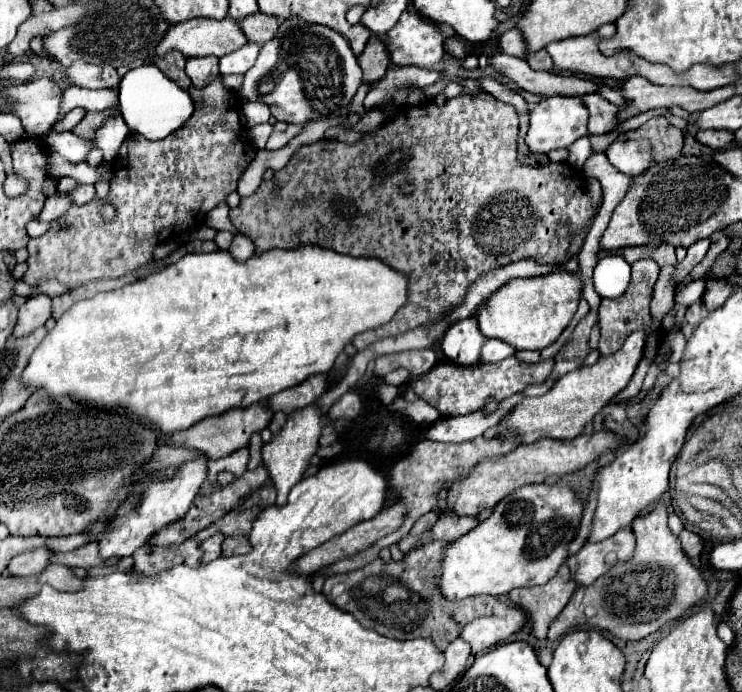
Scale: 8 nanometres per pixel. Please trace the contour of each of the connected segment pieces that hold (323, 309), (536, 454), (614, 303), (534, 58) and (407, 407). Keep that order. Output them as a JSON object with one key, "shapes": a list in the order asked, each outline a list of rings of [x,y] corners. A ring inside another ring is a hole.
{"shapes":[[[[299,247],[295,251],[267,251],[243,263],[235,263],[235,259],[227,255],[227,251],[187,253],[177,263],[171,263],[165,269],[157,271],[155,279],[151,275],[147,279],[135,281],[135,289],[119,289],[119,297],[93,297],[93,303],[89,303],[89,299],[81,299],[73,303],[71,309],[67,309],[61,315],[61,319],[57,319],[55,327],[45,335],[45,339],[33,351],[29,365],[21,375],[21,385],[35,387],[37,391],[45,391],[47,397],[51,399],[71,397],[81,405],[91,405],[101,409],[123,407],[127,409],[129,415],[143,419],[145,425],[167,435],[171,431],[191,427],[205,417],[213,417],[235,407],[251,407],[253,403],[263,401],[287,387],[299,385],[309,375],[327,373],[333,367],[337,355],[343,351],[343,347],[353,339],[353,335],[389,323],[395,311],[405,303],[405,299],[407,299],[407,279],[403,277],[403,273],[399,271],[395,273],[385,263],[379,263],[379,259],[355,259],[351,255],[341,255],[337,251],[323,251],[319,247]]],[[[599,431],[593,435],[579,435],[571,441],[539,439],[531,445],[517,445],[513,451],[497,457],[487,457],[477,463],[467,475],[453,481],[447,489],[447,507],[455,515],[477,515],[485,509],[493,509],[495,503],[507,497],[511,491],[527,483],[543,483],[547,477],[561,477],[583,469],[589,461],[597,459],[605,449],[617,447],[617,435],[611,431]]],[[[641,259],[635,261],[631,265],[633,273],[631,273],[631,283],[627,287],[627,291],[619,297],[619,299],[601,299],[601,307],[599,307],[599,325],[601,325],[601,339],[599,339],[599,351],[601,355],[611,355],[615,353],[621,345],[623,339],[631,333],[637,331],[643,323],[647,325],[647,335],[651,331],[651,315],[649,315],[649,301],[651,301],[651,293],[653,293],[653,285],[657,281],[659,275],[659,267],[655,261],[651,259]]],[[[543,49],[543,51],[537,51],[535,55],[529,55],[529,57],[527,57],[527,63],[529,63],[529,67],[535,69],[535,71],[549,71],[549,69],[553,69],[551,57],[547,55],[545,49]]],[[[399,397],[393,401],[391,409],[405,413],[411,421],[421,423],[421,425],[433,425],[439,419],[439,413],[429,403],[425,403],[423,399],[415,399],[413,403],[407,403],[403,397]]]]}

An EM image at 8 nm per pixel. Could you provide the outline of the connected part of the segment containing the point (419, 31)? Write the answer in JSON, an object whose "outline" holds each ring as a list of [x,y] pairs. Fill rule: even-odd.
{"outline":[[[405,11],[397,25],[385,33],[383,41],[385,41],[385,47],[389,51],[389,59],[391,59],[391,65],[395,67],[405,67],[405,65],[415,65],[415,67],[421,67],[421,69],[433,69],[445,55],[443,51],[443,41],[447,37],[455,35],[451,31],[451,27],[447,25],[437,25],[437,23],[431,23],[427,19],[423,19],[421,15],[417,15],[415,11]]]}

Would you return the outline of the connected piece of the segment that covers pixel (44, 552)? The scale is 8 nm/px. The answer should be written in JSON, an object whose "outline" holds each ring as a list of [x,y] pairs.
{"outline":[[[37,547],[37,549],[31,549],[31,551],[23,551],[23,553],[19,553],[11,559],[7,571],[17,571],[19,577],[37,575],[39,571],[43,571],[43,567],[47,567],[51,555],[53,555],[53,551],[49,551],[47,547]]]}

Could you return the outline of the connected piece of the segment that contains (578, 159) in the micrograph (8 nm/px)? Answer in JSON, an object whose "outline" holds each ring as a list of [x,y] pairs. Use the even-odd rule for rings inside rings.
{"outline":[[[585,135],[583,139],[575,141],[575,143],[569,147],[569,159],[567,159],[567,163],[569,163],[571,167],[575,167],[575,169],[581,169],[583,163],[587,161],[587,157],[593,155],[593,153],[595,153],[595,151],[593,151],[593,145],[591,145],[591,141],[589,141],[589,135]]]}

